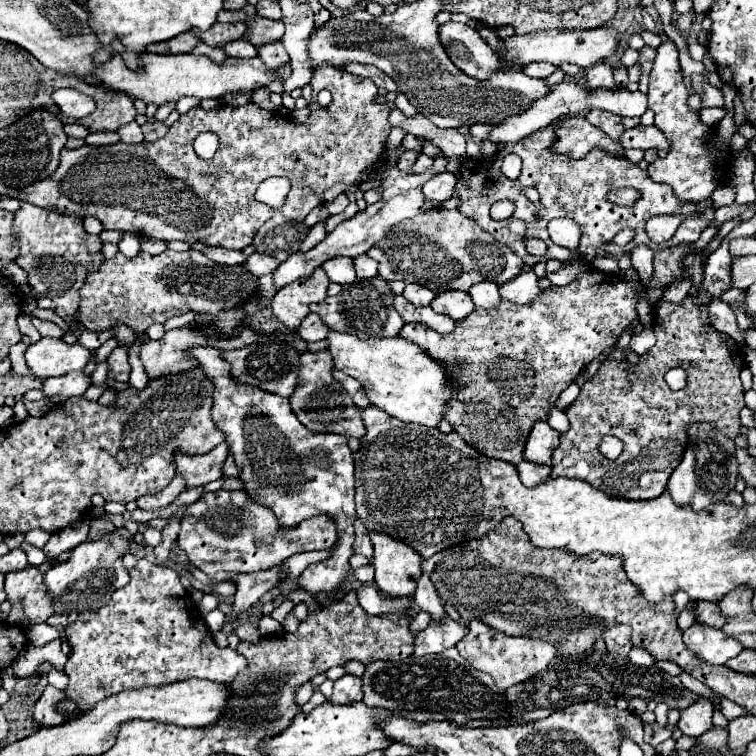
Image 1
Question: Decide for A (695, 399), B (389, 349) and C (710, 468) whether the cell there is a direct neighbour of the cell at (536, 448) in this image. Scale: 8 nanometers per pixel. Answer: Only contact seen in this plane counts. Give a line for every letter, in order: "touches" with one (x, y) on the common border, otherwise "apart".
A: touches (555, 449)
B: apart
C: apart

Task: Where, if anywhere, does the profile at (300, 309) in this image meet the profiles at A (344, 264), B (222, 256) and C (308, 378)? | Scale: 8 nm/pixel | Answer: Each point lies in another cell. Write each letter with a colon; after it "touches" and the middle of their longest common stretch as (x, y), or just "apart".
A: touches (326, 273)
B: apart
C: apart

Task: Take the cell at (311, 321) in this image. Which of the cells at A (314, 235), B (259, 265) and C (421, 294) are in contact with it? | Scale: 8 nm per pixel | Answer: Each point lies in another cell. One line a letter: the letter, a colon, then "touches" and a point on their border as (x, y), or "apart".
A: apart
B: apart
C: apart

